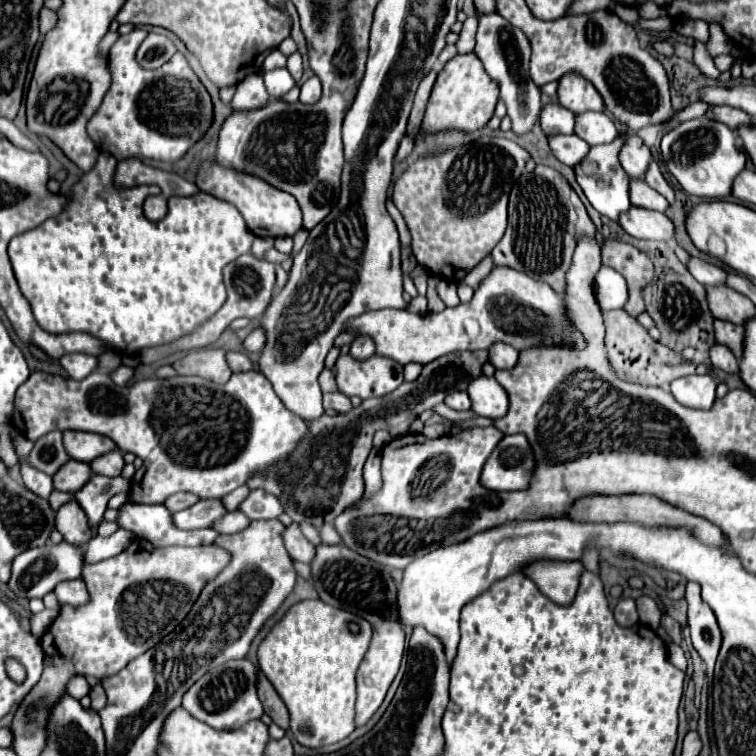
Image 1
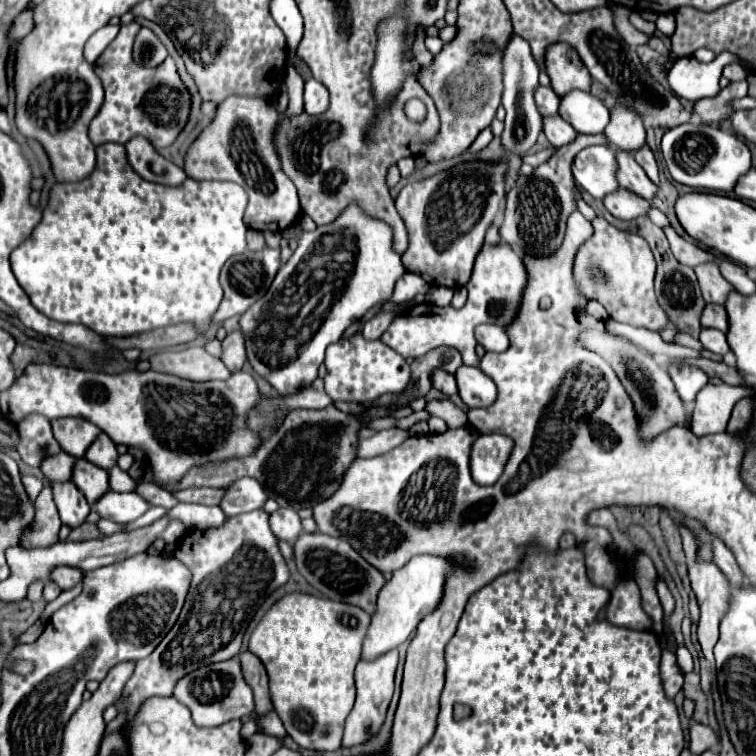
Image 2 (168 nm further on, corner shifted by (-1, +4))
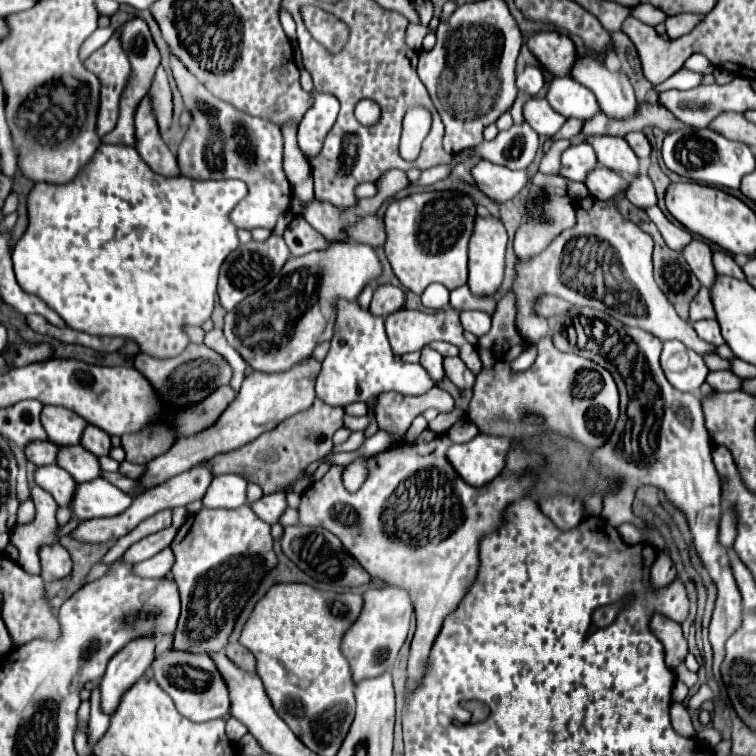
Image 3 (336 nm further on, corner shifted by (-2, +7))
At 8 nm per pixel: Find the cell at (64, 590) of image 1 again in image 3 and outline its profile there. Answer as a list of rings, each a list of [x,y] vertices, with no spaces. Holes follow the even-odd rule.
[[[51,544],[51,548],[41,550],[41,574],[51,578],[65,578],[73,570],[73,560],[61,544]]]

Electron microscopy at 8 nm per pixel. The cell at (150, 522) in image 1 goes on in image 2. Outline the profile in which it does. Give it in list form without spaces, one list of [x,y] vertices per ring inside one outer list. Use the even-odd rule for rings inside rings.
[[[106,491],[106,495],[100,497],[92,505],[92,509],[102,517],[110,519],[116,523],[130,523],[138,519],[150,505],[138,495],[138,493],[116,493],[116,491]]]

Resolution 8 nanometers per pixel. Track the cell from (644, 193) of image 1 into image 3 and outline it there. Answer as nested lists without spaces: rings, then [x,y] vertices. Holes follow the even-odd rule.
[[[593,136],[593,140],[587,140],[587,142],[593,144],[601,166],[605,166],[617,174],[631,176],[631,178],[637,178],[641,174],[639,160],[637,160],[635,152],[629,148],[629,144],[625,142],[625,138]]]

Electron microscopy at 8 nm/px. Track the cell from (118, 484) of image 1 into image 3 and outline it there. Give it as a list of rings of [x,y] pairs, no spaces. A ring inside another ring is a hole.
[[[69,446],[69,448],[61,448],[61,456],[57,456],[57,464],[67,470],[73,480],[77,484],[83,482],[91,482],[95,478],[101,476],[101,466],[97,456],[93,456],[91,452],[87,452],[83,446]]]

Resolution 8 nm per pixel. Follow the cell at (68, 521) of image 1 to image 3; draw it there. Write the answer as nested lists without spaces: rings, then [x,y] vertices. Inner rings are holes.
[[[53,466],[53,468],[37,468],[35,482],[41,488],[45,488],[57,500],[59,506],[71,508],[71,500],[75,496],[77,484],[75,484],[75,480],[63,468],[59,468],[59,466]]]

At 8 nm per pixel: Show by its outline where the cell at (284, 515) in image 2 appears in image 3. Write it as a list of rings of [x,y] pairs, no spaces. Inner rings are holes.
[[[277,492],[273,496],[263,496],[261,500],[251,504],[253,512],[267,524],[277,524],[283,512],[287,510],[287,498],[283,492]]]

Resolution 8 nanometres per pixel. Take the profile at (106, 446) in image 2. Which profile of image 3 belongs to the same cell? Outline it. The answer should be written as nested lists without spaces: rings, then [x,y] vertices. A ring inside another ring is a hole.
[[[89,424],[81,436],[81,446],[95,456],[107,456],[111,450],[111,438],[101,428]]]

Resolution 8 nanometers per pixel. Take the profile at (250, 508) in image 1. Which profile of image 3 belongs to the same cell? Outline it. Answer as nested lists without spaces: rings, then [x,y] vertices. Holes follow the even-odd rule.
[[[237,474],[215,476],[205,494],[205,508],[239,508],[247,502],[247,480]]]

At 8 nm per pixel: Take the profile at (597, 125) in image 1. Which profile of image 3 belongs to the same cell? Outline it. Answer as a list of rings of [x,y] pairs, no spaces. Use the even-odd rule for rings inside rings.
[[[553,78],[549,84],[547,100],[553,110],[563,114],[565,118],[589,120],[601,110],[595,94],[573,78]]]

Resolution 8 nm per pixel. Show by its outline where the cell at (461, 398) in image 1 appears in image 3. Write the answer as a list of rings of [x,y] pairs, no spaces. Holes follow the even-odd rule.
[[[423,348],[421,352],[421,366],[427,370],[427,374],[431,376],[431,380],[437,384],[445,378],[443,372],[443,356],[431,348]]]

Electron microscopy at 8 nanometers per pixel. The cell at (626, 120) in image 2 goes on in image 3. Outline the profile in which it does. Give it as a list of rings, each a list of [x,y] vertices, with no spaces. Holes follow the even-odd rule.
[[[577,58],[571,76],[597,96],[605,116],[613,120],[625,120],[637,112],[639,104],[635,100],[629,78],[619,72],[609,72],[599,60]]]

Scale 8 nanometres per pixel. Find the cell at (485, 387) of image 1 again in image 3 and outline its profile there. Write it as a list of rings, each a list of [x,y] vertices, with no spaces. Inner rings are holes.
[[[445,358],[445,376],[459,388],[459,390],[469,390],[475,386],[475,374],[461,362],[459,358]]]

